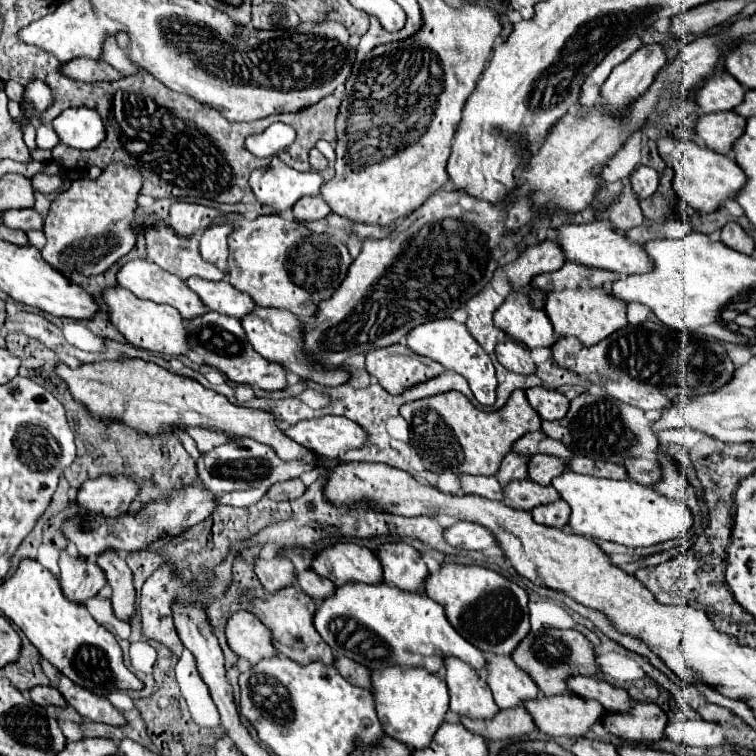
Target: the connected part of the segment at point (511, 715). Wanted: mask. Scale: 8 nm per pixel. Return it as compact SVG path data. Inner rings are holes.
M512 707L512 709L502 709L498 715L492 719L466 719L460 717L460 723L468 727L472 733L486 735L488 741L492 739L508 739L508 737L520 737L536 729L530 713L524 707Z

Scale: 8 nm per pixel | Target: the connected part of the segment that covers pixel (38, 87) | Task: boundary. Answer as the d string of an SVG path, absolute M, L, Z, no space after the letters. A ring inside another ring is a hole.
M30 81L28 87L24 89L24 105L32 103L36 111L46 111L46 107L50 107L52 103L52 91L50 87L46 87L46 83L42 81Z

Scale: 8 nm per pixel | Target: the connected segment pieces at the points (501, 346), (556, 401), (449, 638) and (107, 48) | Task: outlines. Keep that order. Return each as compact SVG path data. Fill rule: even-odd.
M504 339L500 343L496 343L496 359L512 373L522 373L522 375L530 375L536 371L536 365L530 357L530 349L524 347L518 341L512 339Z
M532 387L530 391L526 391L526 397L544 421L562 419L570 409L570 401L562 393L546 387Z
M344 583L336 587L334 595L326 597L312 619L320 637L332 647L334 655L348 657L368 669L388 665L426 667L444 677L444 657L454 655L476 671L482 671L486 661L480 649L462 639L446 621L444 609L424 593L402 591L388 583Z
M108 39L108 41L104 43L102 59L104 59L106 63L110 63L112 67L116 67L116 69L118 69L120 73L124 73L124 75L134 75L134 73L140 71L138 67L134 67L134 65L126 59L126 53L118 47L118 43L116 43L114 39Z

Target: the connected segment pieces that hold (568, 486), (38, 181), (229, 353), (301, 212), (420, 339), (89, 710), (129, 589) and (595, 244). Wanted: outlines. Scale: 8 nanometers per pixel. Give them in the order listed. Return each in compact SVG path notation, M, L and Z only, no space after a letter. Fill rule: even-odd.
M566 471L552 479L552 485L572 509L568 525L574 529L574 533L590 539L614 541L626 547L648 547L676 539L694 525L694 515L686 503L672 501L652 487L630 479L600 479Z
M36 175L36 177L32 179L32 185L34 185L36 191L54 193L54 191L60 189L62 179L66 179L66 177L64 177L64 175L58 175L58 177L46 177L46 175L40 175L40 177L38 177L38 175Z
M206 313L204 317L196 317L192 321L186 321L188 337L190 337L190 349L198 353L206 365L222 371L230 381L244 383L250 387L260 387L264 391L282 391L286 389L286 371L278 363L266 361L254 347L250 347L250 341L246 339L246 333L242 331L242 323L236 317L220 315L220 313Z
M302 197L294 205L292 213L298 223L306 223L306 221L316 221L326 217L330 213L330 207L320 197Z
M438 319L438 321L428 321L424 325L418 325L414 331L408 333L408 347L422 355L422 357L430 357L432 361L438 361L440 365L444 365L446 369L462 375L468 383L470 389L474 393L474 397L478 399L480 405L484 407L492 407L496 403L496 387L498 387L498 379L496 379L496 371L492 365L492 359L488 357L488 353L476 343L476 339L468 333L466 325L456 323L454 319Z
M64 675L56 687L60 689L60 693L68 701L68 705L72 705L84 719L96 721L96 723L106 723L106 725L116 725L116 727L126 725L124 715L106 697L98 697L82 687L78 687Z
M114 551L102 553L96 563L106 575L108 585L112 587L112 609L116 619L130 623L130 619L136 615L136 591L132 585L132 571Z
M594 221L594 223L584 223L584 225L564 225L558 229L556 241L562 247L568 261L582 263L586 267L614 271L620 277L648 273L654 267L654 261L650 259L650 255L646 255L644 247L634 245L628 241L628 237L616 233L616 229L612 227L610 221Z

